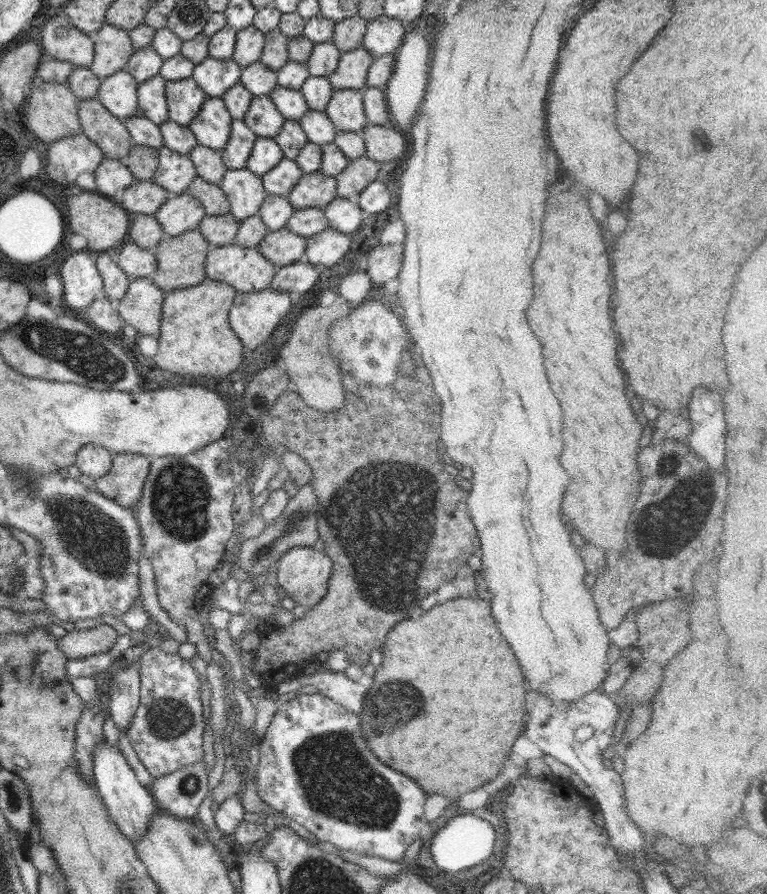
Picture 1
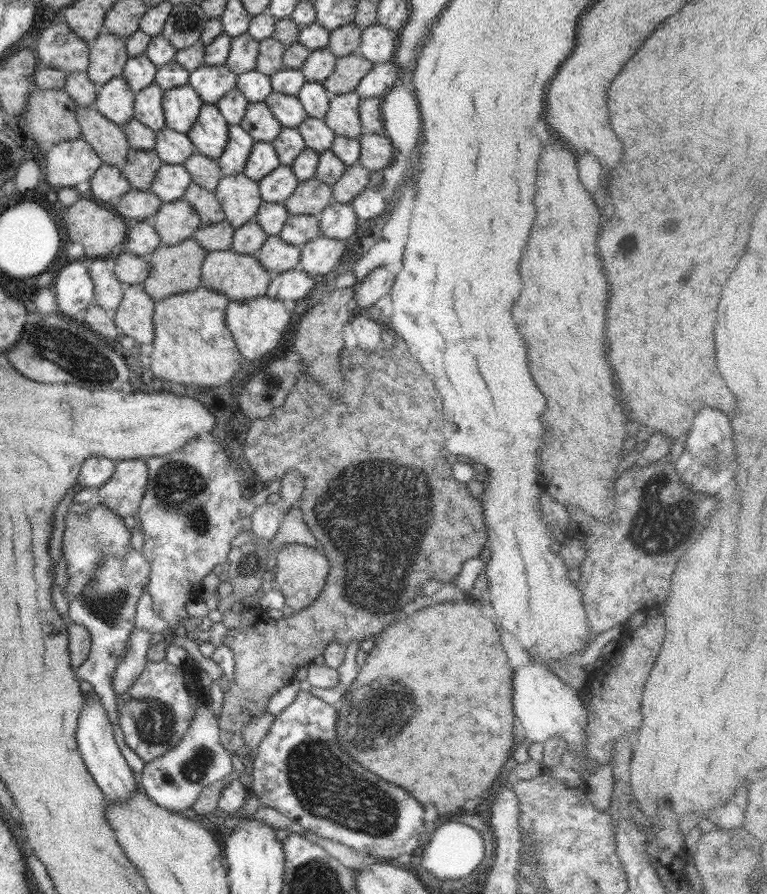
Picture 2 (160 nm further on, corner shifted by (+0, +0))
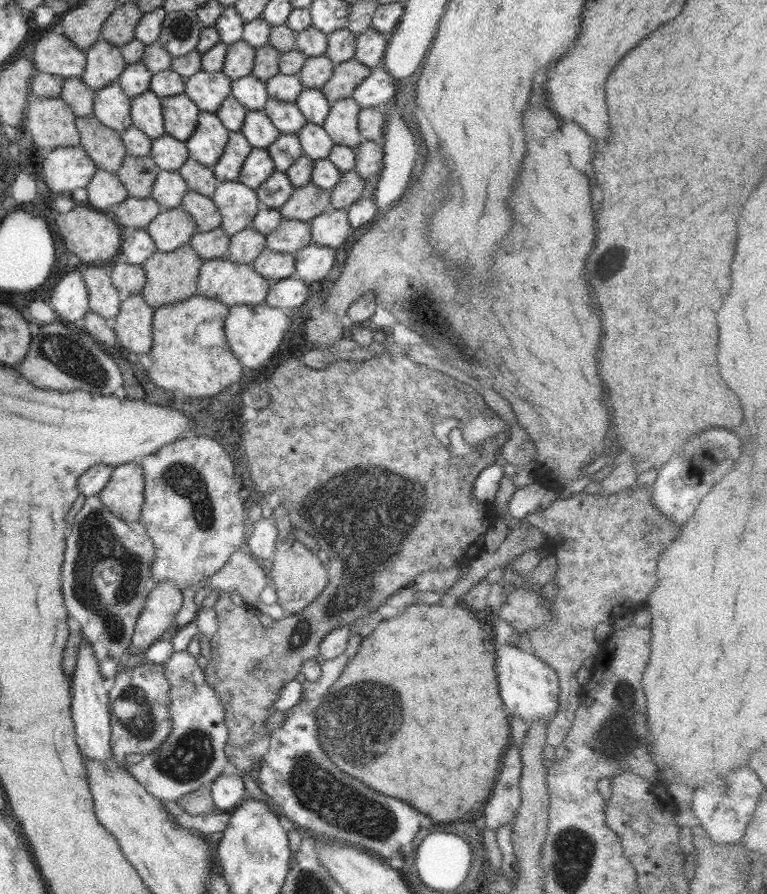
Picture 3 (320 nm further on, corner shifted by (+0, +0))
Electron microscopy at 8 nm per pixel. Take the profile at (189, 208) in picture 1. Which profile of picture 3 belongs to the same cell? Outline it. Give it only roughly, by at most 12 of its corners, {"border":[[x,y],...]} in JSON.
{"border":[[180,207],[163,209],[145,228],[156,250],[172,252],[196,230]]}

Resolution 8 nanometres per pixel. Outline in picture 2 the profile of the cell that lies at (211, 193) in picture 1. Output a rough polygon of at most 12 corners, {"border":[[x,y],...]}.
{"border":[[190,183],[182,200],[196,210],[202,225],[225,220],[214,191]]}

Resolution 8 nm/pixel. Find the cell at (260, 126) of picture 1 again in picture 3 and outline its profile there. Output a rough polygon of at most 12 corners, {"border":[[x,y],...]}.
{"border":[[263,110],[248,111],[240,132],[253,148],[281,136]]}

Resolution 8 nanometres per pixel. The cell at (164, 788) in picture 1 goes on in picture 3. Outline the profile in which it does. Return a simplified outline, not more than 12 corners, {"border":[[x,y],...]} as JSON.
{"border":[[174,652],[171,733],[123,767],[168,804],[228,764],[220,698],[196,658]]}

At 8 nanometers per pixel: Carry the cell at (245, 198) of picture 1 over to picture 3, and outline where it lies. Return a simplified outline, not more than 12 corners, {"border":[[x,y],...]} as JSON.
{"border":[[219,181],[211,200],[230,237],[262,206],[255,189]]}

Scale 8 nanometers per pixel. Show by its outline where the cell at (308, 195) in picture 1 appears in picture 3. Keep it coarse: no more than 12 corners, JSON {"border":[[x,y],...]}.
{"border":[[311,182],[280,206],[284,219],[311,221],[331,193]]}

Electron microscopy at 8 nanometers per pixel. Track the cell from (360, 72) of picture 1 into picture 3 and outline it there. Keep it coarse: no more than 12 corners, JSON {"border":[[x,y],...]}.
{"border":[[352,58],[334,63],[321,88],[330,105],[353,96],[373,71]]}

